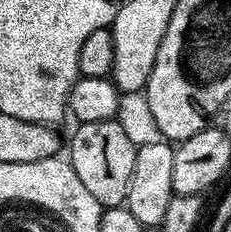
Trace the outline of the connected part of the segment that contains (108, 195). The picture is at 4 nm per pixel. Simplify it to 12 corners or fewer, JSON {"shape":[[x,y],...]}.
{"shape":[[79,122],[66,157],[102,207],[123,206],[138,145]]}

